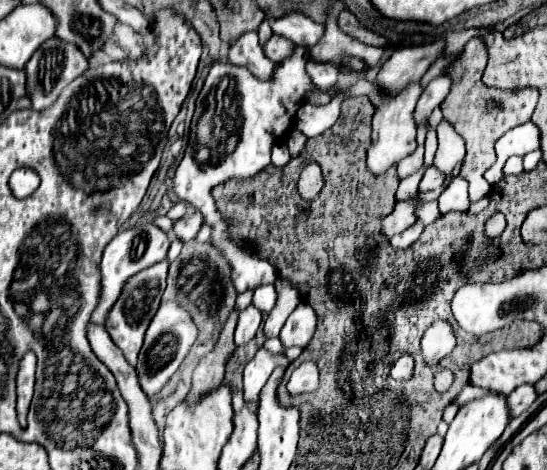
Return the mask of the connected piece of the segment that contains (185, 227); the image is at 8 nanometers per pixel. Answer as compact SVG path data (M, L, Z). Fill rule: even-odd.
M190 211L190 215L184 215L182 219L174 221L172 231L174 231L174 235L176 235L182 243L186 243L186 241L190 241L190 239L196 237L200 225L202 225L202 217L200 217L200 213Z

